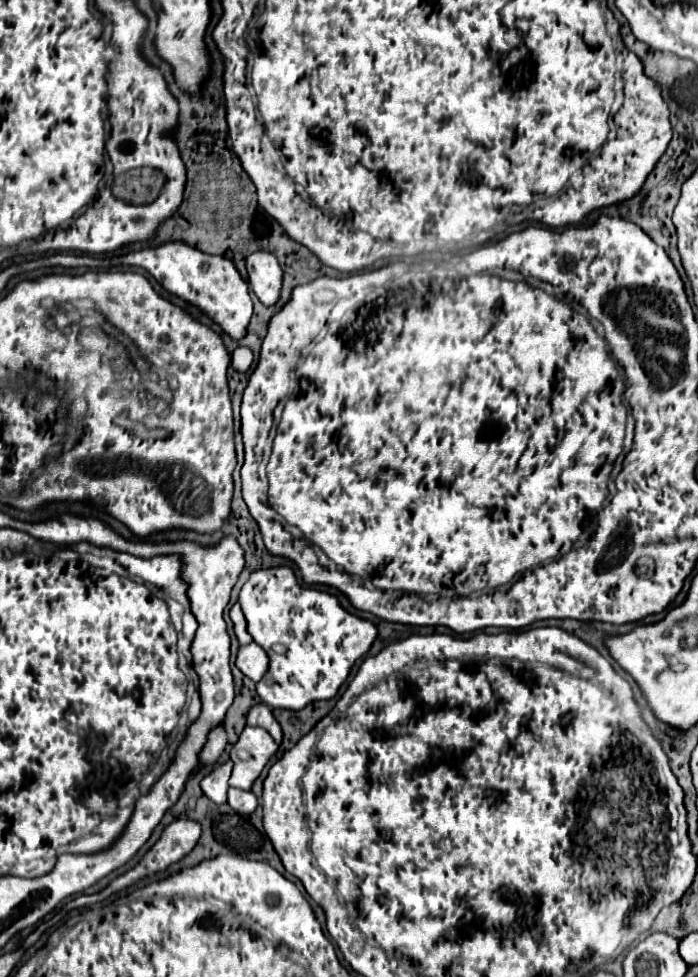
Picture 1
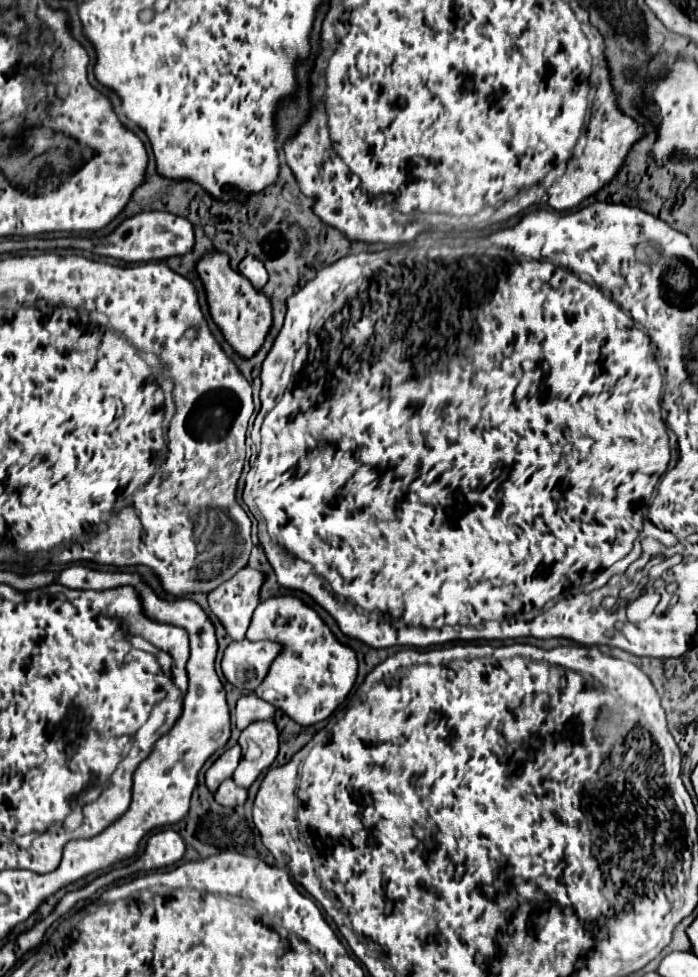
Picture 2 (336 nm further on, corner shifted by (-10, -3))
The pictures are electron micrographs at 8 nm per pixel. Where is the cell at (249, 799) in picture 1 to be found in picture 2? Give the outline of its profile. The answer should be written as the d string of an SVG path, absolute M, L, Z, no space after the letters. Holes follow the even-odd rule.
M228 778L228 780L224 780L224 782L218 786L218 790L214 792L214 800L216 800L218 804L230 806L230 808L240 806L240 804L246 802L246 788L236 786L234 780Z

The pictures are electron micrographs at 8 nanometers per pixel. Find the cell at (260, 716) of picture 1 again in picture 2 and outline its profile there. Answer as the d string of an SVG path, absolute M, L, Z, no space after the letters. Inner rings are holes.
M242 694L236 702L236 726L238 730L244 730L256 720L274 720L274 712L276 708L260 700L256 694Z

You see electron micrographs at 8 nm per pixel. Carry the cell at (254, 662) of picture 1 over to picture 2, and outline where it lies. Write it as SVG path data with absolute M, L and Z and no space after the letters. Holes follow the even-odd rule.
M230 642L222 656L222 672L236 688L254 692L280 652L282 644L278 642Z

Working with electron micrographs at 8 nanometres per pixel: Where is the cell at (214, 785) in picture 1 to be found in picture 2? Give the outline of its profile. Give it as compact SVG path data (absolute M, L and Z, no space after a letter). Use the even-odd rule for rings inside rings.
M236 744L232 746L232 748L228 748L228 750L208 768L208 772L206 772L206 786L208 786L210 792L214 792L222 780L226 780L226 778L230 778L230 776L234 774L234 770L236 770L241 756L241 747L239 744Z

